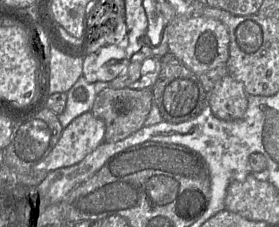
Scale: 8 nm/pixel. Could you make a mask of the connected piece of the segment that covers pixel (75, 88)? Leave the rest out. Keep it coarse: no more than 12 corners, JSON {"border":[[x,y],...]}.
{"border":[[82,75],[66,92],[58,115],[65,128],[91,111],[98,93],[110,82],[88,82]]}

